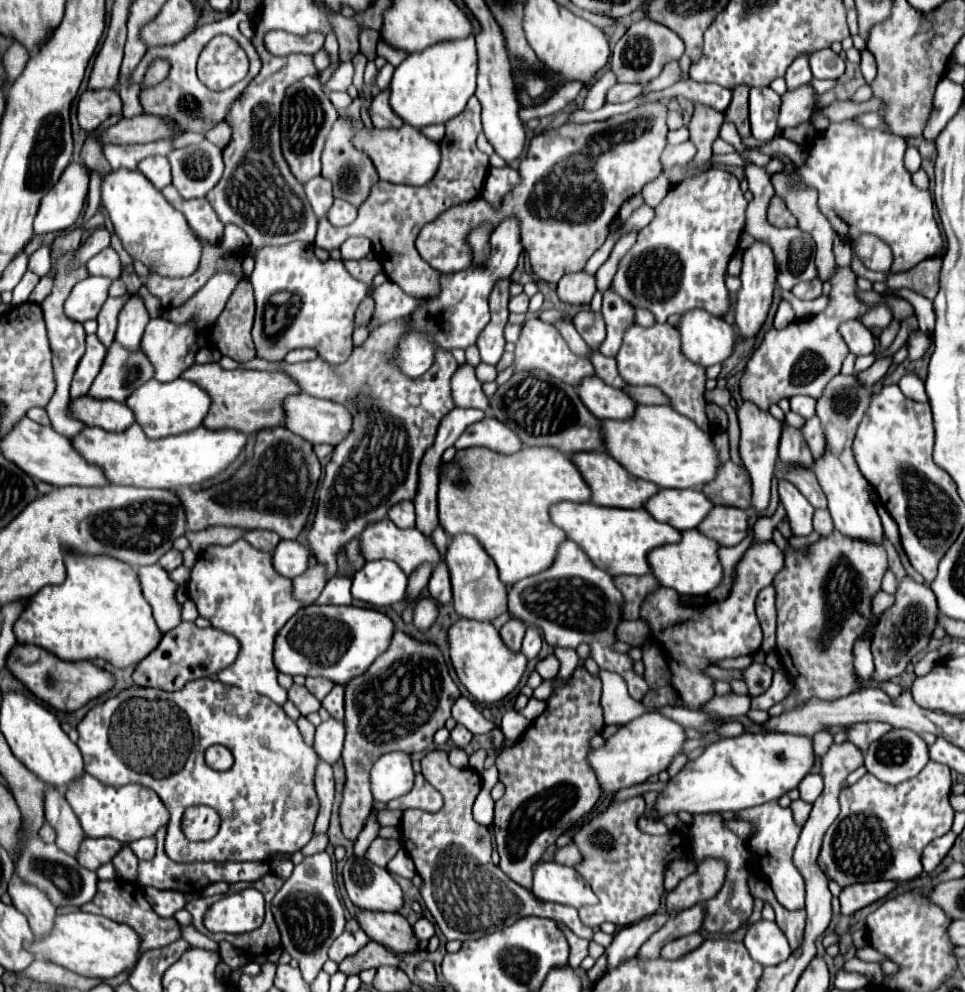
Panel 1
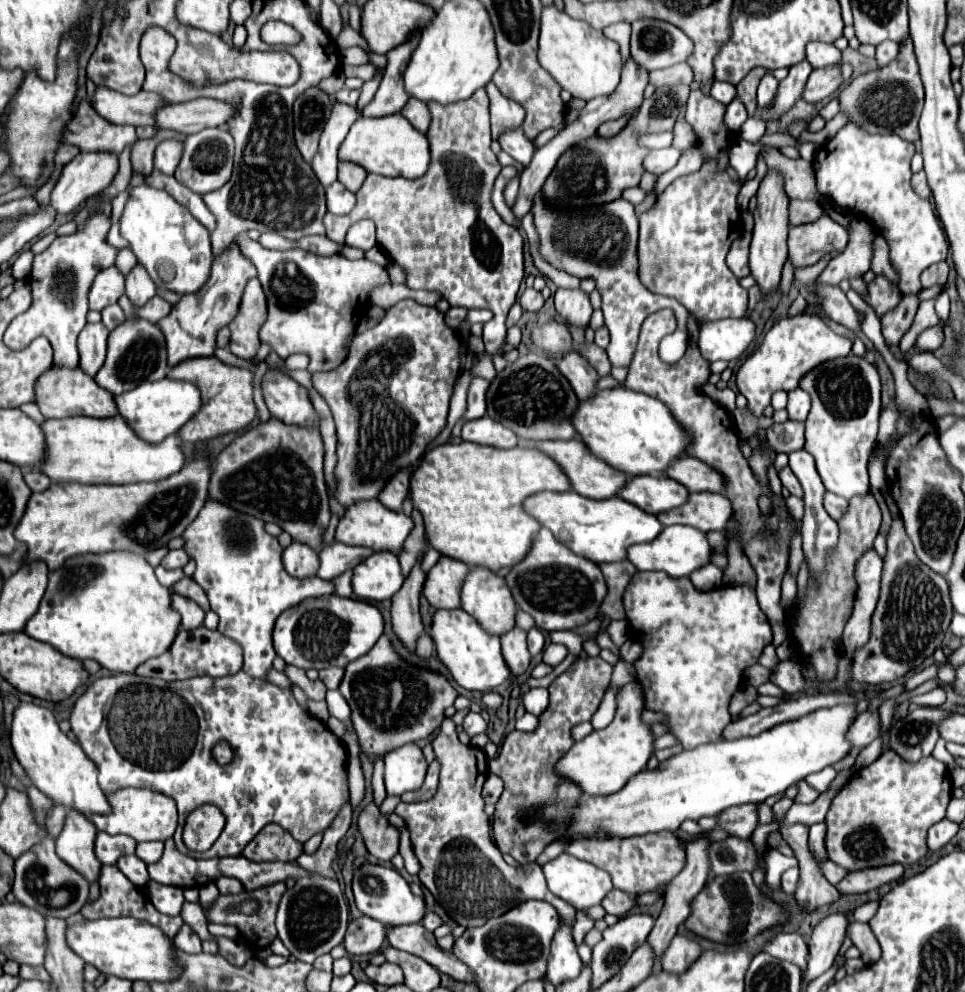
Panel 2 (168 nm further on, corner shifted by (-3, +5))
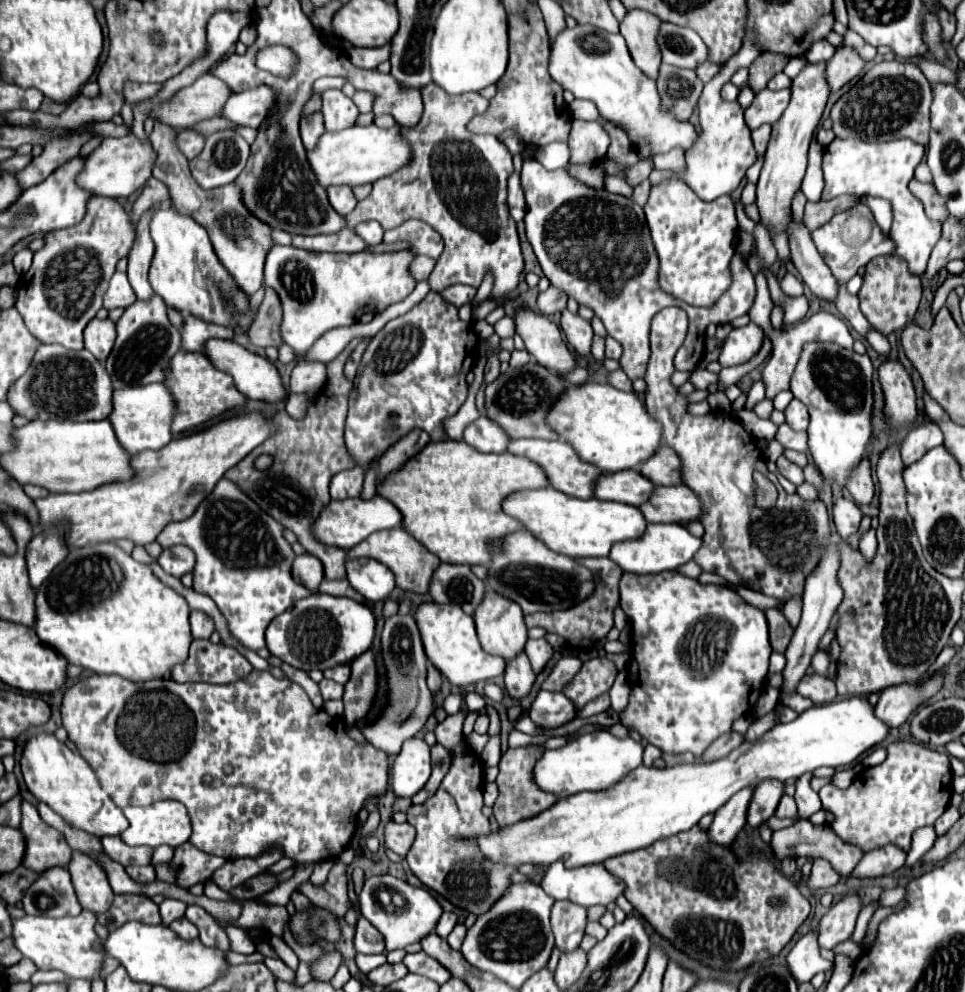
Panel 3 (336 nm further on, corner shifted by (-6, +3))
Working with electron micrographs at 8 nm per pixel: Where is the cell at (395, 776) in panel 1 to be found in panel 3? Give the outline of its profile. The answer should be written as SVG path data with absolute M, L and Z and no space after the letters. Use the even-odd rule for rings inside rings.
M408 738L392 766L392 790L400 798L412 798L430 778L430 746L422 738Z

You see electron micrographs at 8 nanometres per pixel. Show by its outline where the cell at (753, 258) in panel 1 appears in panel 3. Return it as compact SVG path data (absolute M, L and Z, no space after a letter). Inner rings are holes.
M820 62L820 66L808 64L792 80L790 104L784 110L784 114L772 124L772 134L770 134L768 150L764 154L764 166L762 166L762 174L758 180L758 190L756 190L756 196L758 196L756 204L766 228L774 226L780 232L786 230L792 196L802 186L802 178L806 172L808 146L810 146L810 140L814 138L814 130L822 118L826 100L830 96L828 82L824 82L824 66L826 62Z

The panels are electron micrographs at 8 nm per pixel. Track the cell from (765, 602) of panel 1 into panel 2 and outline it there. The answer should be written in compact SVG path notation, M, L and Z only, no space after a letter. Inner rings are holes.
M659 310L643 322L641 334L639 334L639 344L637 344L637 350L629 364L625 388L649 394L649 396L661 400L663 404L667 404L669 410L673 412L673 416L677 416L677 420L693 434L693 448L689 448L689 456L695 456L695 458L703 460L705 464L723 472L725 496L733 504L735 518L739 518L739 522L743 524L741 526L741 542L743 542L743 548L757 572L759 606L765 612L765 616L769 618L769 624L773 630L773 646L781 646L787 638L785 614L781 608L781 578L787 570L789 540L793 534L791 524L785 520L785 518L789 518L789 512L785 508L785 502L781 502L775 496L773 496L773 506L775 506L773 516L765 518L759 512L757 498L759 498L759 494L763 494L763 490L757 484L753 472L749 470L747 460L743 458L743 454L737 448L737 434L733 434L733 420L721 406L715 406L715 402L703 394L703 386L707 384L711 370L709 370L709 362L699 354L699 348L689 346L685 356L675 364L663 364L659 360L657 348L659 348L661 338L667 334L673 334L675 330L677 330L677 322L675 322L675 316L671 310Z

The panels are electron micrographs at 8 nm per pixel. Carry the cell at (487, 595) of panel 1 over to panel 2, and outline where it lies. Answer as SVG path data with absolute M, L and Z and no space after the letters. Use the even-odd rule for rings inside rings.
M471 566L469 574L465 576L463 588L461 588L461 608L471 614L487 632L501 636L503 632L509 632L515 626L515 602L513 596L505 584L503 578L499 578L495 572L491 572L485 566Z

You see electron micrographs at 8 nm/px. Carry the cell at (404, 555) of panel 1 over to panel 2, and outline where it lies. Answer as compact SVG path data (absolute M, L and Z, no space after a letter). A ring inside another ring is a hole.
M369 500L369 502L359 502L347 508L345 516L339 520L337 524L337 532L335 532L335 540L349 544L349 546L363 546L363 548L371 548L373 552L393 552L399 554L409 532L413 530L413 520L409 516L405 516L403 512L393 512L389 508L385 508L379 500Z

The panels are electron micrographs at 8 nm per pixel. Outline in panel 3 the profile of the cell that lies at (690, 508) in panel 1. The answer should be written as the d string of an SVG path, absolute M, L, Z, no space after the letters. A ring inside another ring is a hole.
M636 470L604 472L600 474L600 482L596 482L594 498L640 506L650 498L652 488L654 484Z

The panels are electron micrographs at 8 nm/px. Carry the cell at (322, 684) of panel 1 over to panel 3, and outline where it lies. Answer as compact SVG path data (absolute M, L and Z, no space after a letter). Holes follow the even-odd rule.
M344 664L344 666L336 666L336 668L328 668L328 670L324 670L324 676L338 684L346 684L350 678L350 666Z

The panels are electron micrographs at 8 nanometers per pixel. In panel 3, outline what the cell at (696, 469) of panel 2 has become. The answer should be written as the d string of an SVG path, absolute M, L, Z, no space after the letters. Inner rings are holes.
M660 446L660 450L656 450L648 462L640 464L640 474L658 486L676 486L680 484L682 464L670 446Z

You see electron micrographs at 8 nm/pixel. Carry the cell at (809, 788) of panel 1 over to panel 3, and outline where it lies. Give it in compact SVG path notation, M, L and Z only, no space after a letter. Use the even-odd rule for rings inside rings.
M844 768L844 770L838 770L836 774L834 774L834 784L838 786L838 788L848 788L850 784L852 784L852 780L854 780L854 770L852 768Z

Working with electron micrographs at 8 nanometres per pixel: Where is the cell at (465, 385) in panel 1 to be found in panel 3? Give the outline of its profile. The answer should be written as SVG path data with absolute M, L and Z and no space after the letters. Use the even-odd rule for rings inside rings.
M402 526L392 528L392 530L382 530L360 542L356 548L348 550L348 558L376 558L378 562L386 564L394 576L396 576L396 586L402 588L404 592L414 592L414 594L426 594L428 586L432 582L432 574L436 570L436 556L426 550L418 540L414 540Z

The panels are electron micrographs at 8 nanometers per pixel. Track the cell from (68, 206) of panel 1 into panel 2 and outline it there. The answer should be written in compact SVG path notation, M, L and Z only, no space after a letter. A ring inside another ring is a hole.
M81 152L77 154L61 172L53 192L51 192L51 202L49 206L57 212L57 216L67 216L77 212L77 208L91 196L99 194L105 186L111 184L113 176L117 174L117 156L107 154L107 152Z

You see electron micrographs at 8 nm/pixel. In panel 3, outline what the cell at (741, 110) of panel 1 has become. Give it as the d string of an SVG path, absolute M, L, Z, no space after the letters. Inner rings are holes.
M760 54L750 66L748 86L752 86L754 92L764 90L768 80L772 76L776 76L778 72L782 72L784 66L788 64L788 60L790 58L784 58L784 54Z

